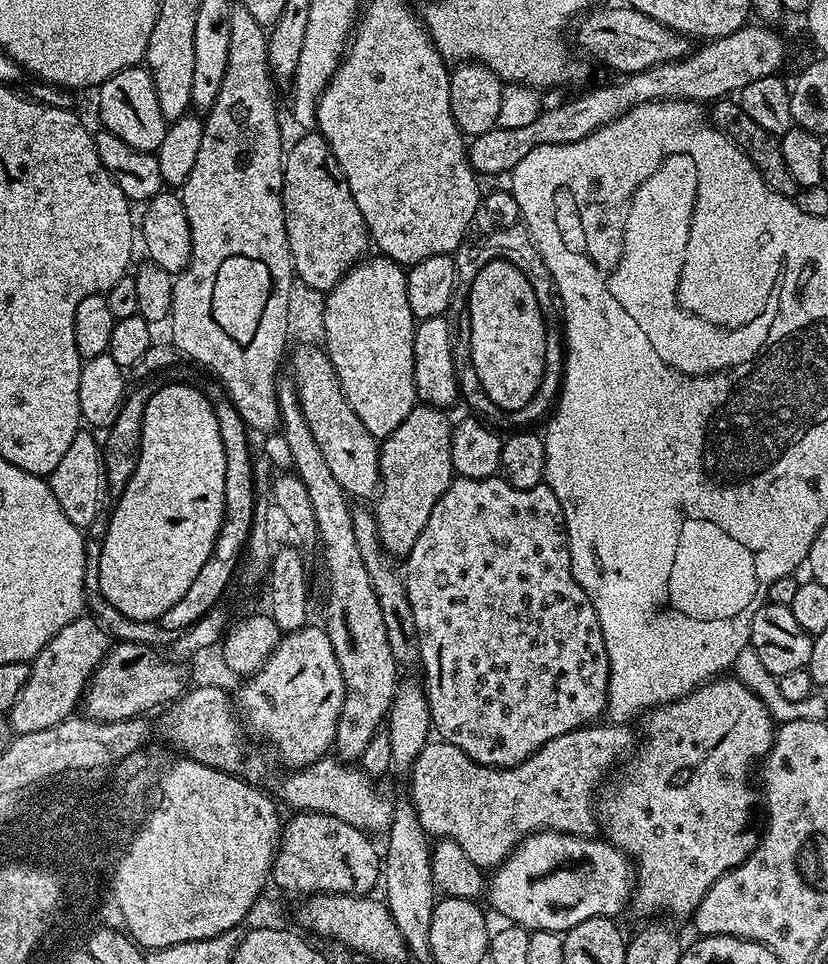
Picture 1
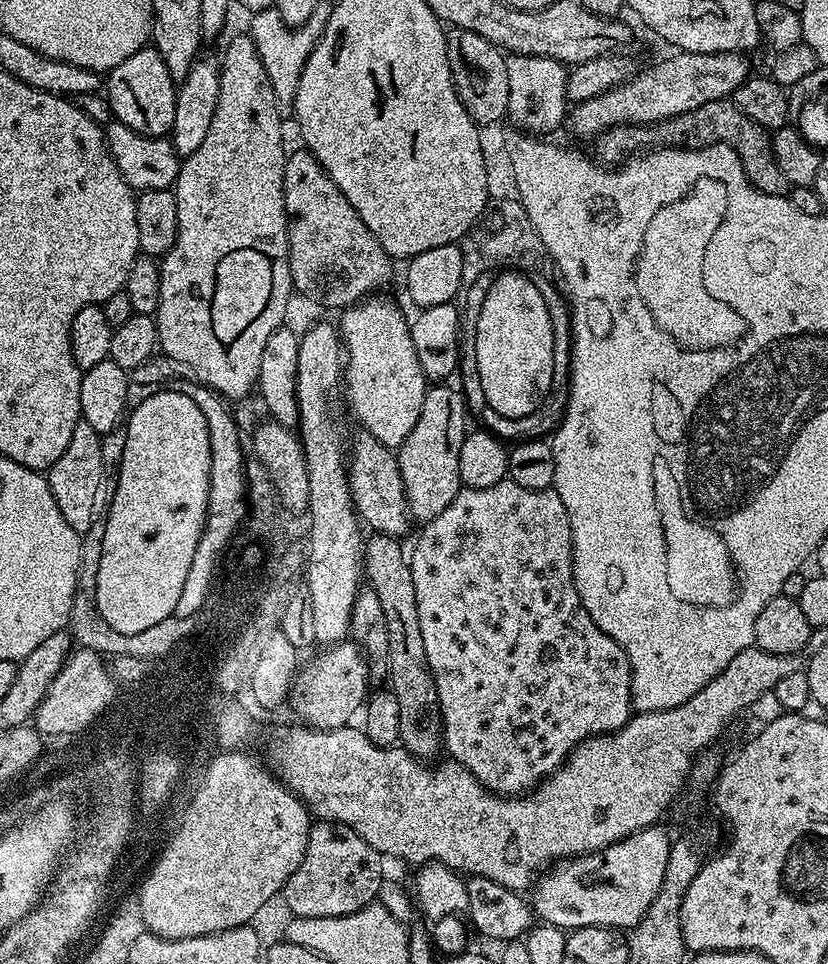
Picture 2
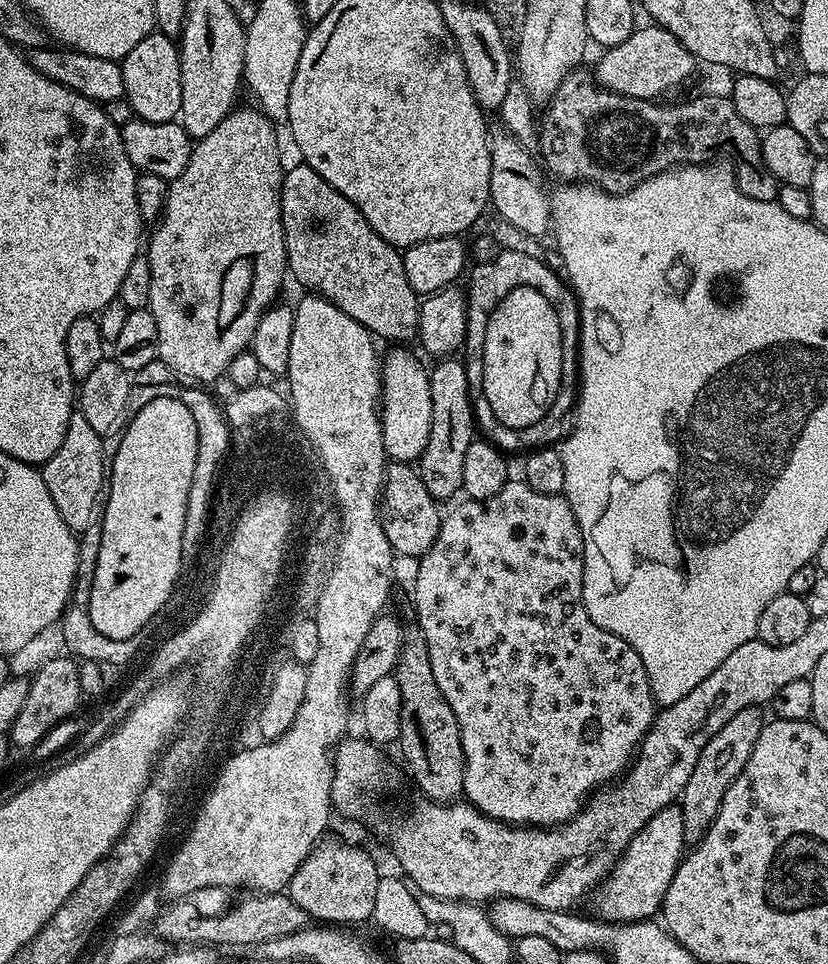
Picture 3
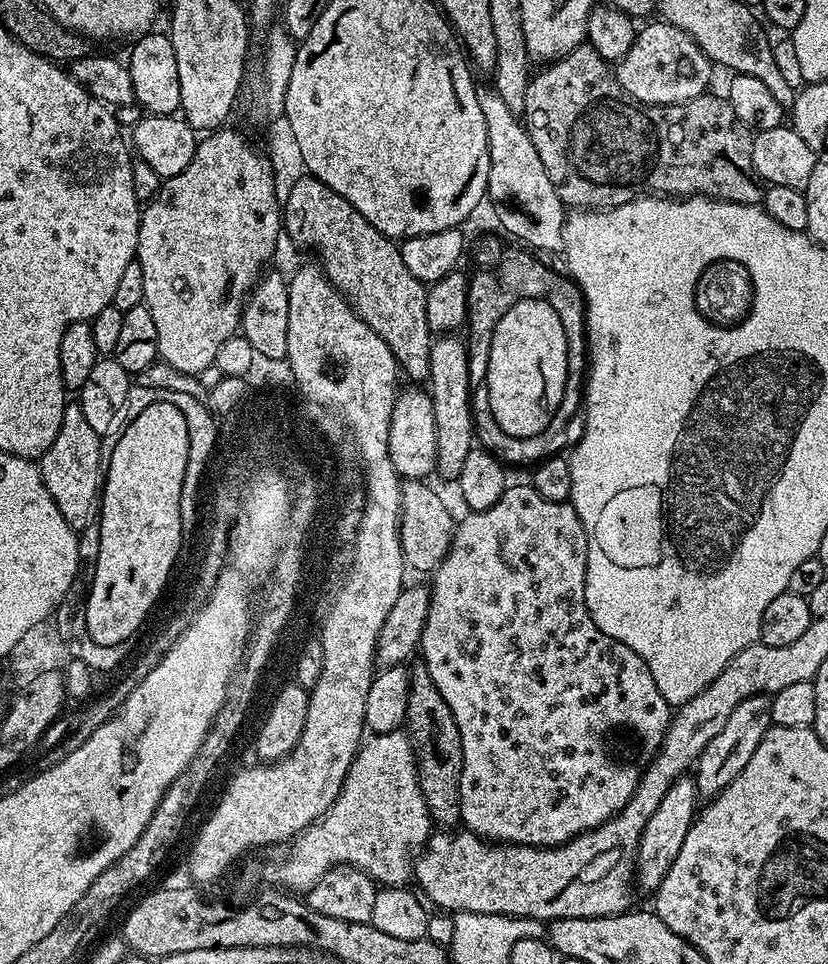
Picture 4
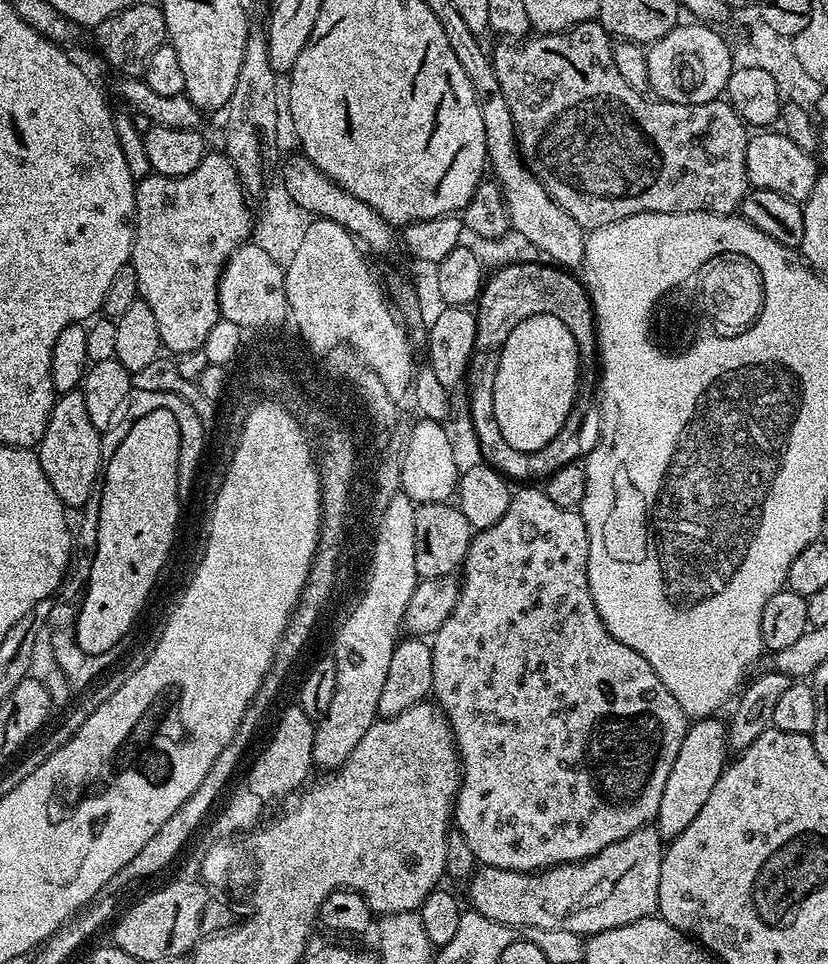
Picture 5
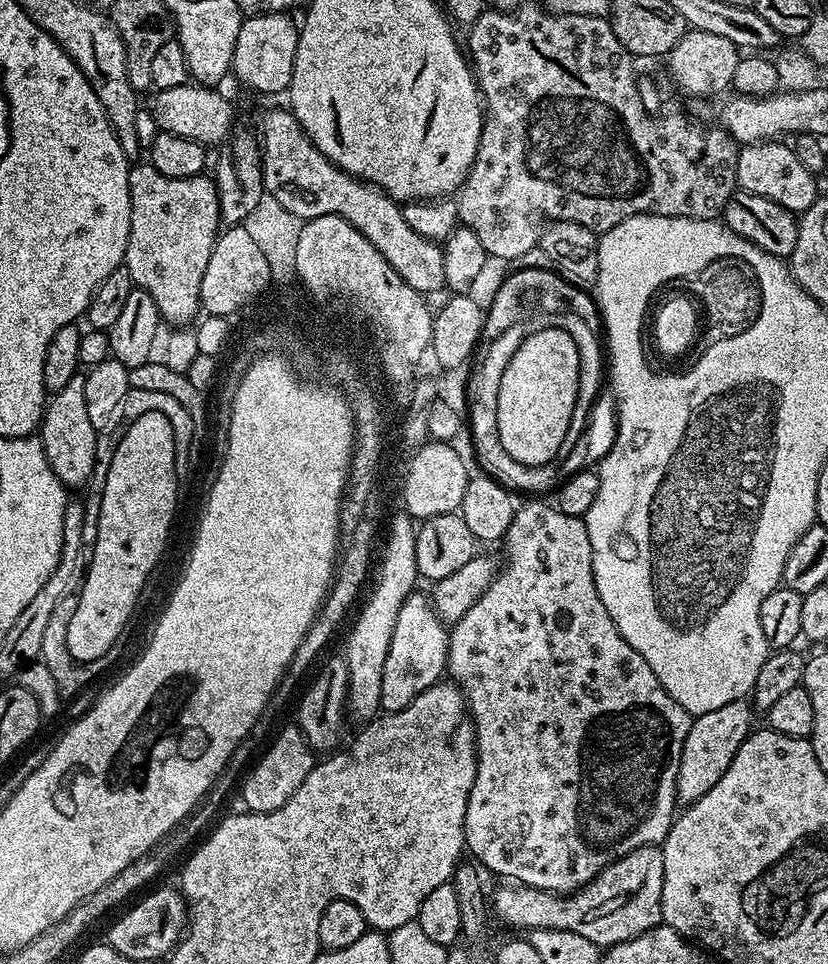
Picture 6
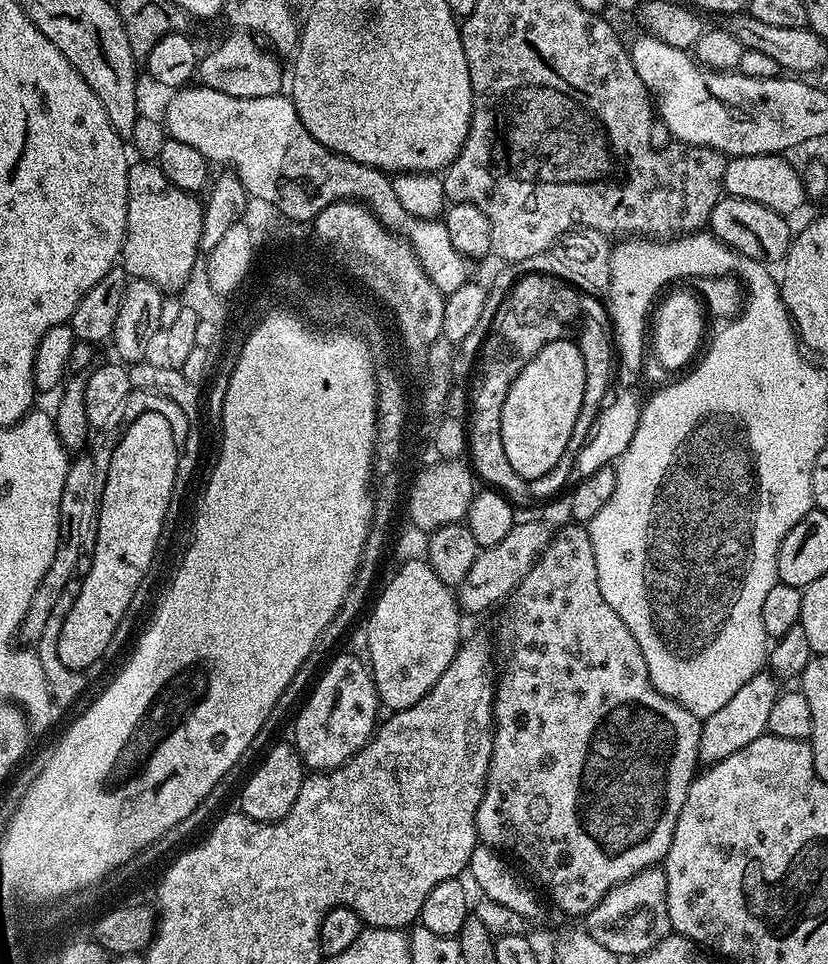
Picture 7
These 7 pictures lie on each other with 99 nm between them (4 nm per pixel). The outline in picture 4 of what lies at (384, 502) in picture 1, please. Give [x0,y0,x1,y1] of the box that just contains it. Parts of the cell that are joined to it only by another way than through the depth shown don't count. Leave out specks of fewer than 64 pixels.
[427,334,474,482]

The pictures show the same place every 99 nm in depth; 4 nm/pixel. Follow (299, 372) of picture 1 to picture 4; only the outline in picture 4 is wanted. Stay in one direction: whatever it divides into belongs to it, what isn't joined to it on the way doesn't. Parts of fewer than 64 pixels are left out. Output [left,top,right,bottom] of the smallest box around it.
[400,480,454,574]

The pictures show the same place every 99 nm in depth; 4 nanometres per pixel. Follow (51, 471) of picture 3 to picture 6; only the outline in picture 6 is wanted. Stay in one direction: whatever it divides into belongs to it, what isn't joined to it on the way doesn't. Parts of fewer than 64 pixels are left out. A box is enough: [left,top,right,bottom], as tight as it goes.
[38,378,98,489]

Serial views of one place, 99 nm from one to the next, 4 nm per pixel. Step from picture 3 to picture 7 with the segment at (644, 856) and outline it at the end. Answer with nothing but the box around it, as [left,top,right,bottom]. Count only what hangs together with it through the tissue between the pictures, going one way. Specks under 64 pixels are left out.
[698,670,778,765]

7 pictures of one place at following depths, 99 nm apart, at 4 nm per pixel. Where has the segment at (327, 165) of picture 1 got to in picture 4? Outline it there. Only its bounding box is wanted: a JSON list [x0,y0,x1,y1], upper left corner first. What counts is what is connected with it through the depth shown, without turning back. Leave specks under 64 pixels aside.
[282,174,434,381]

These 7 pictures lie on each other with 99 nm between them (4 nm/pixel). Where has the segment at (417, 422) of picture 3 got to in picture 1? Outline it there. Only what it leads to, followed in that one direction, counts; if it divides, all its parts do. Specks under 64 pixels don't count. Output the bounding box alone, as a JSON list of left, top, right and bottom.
[322,254,418,438]

